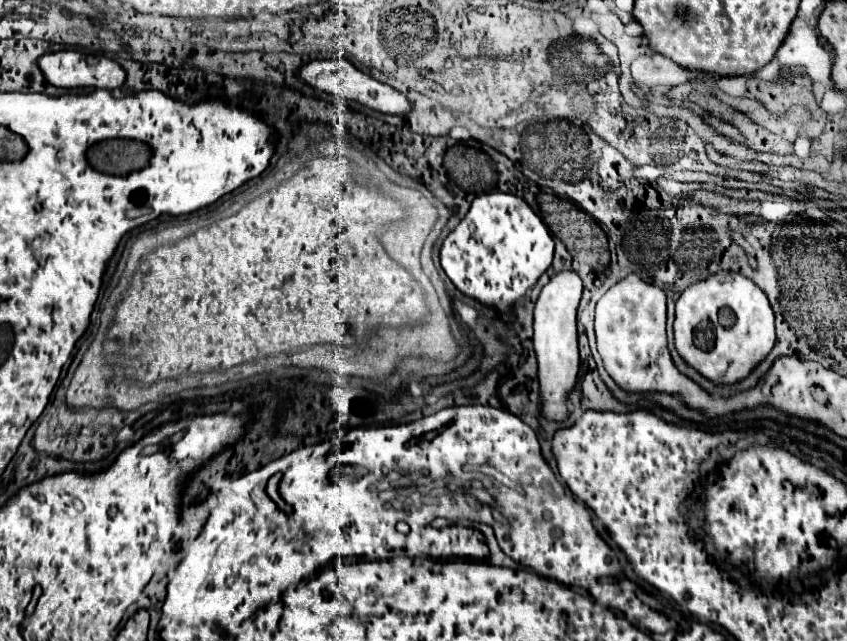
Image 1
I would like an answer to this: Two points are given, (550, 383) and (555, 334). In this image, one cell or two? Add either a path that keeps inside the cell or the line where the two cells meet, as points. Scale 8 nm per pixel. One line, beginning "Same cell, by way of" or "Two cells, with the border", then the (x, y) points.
Same cell, by way of (553, 359)

